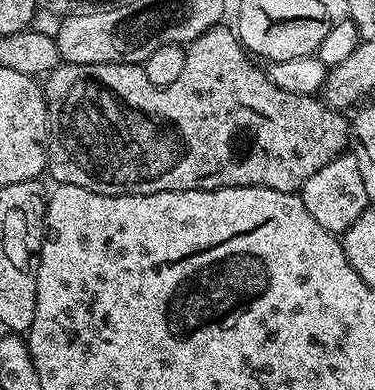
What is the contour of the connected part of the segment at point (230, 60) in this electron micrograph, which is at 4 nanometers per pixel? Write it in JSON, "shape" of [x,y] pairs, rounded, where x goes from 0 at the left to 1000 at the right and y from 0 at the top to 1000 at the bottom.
{"shape":[[[592,59],[555,74],[507,105],[493,133],[488,182],[461,213],[445,221],[416,221],[392,203],[376,167],[339,162],[243,162],[240,167],[155,164],[139,187],[115,208],[120,272],[131,297],[131,346],[125,354],[125,444],[144,454],[152,474],[197,474],[232,479],[232,490],[256,495],[307,495],[315,500],[363,500],[368,495],[464,495],[491,485],[613,485],[616,479],[659,479],[696,474],[723,490],[792,495],[851,438],[851,428],[872,428],[883,408],[923,390],[936,362],[936,321],[917,287],[885,279],[880,269],[835,244],[787,244],[776,233],[755,233],[755,223],[733,223],[715,185],[683,177],[672,167],[667,138],[608,62]]]}

